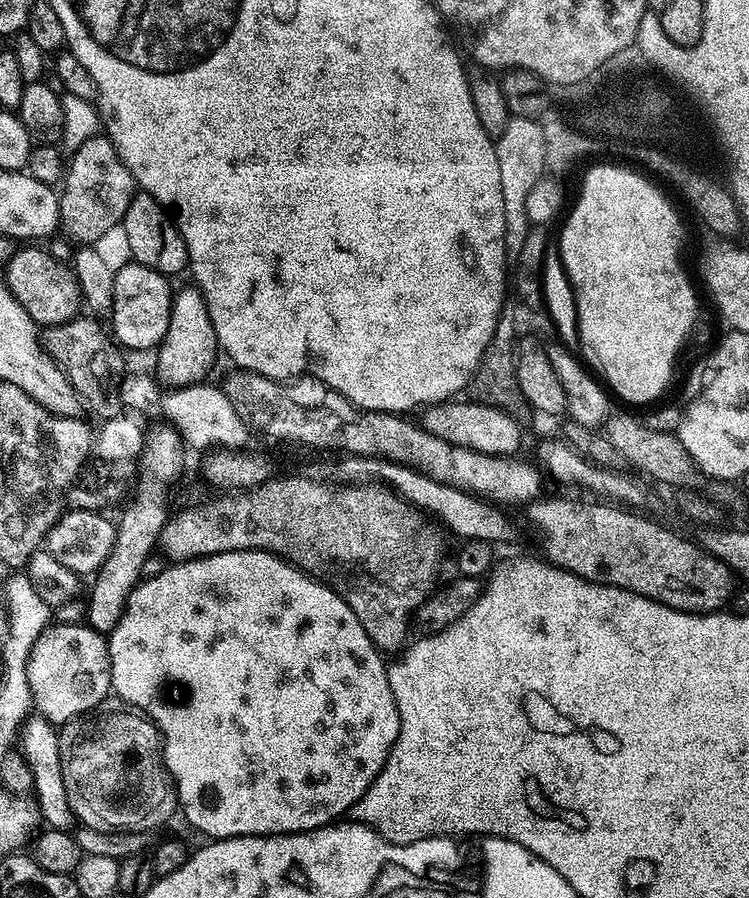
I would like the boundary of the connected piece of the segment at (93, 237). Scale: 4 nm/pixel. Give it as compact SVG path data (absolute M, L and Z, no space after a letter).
M97 134L71 153L60 194L61 223L78 242L94 244L107 230L123 223L135 193L135 180L118 158L112 140L107 135Z

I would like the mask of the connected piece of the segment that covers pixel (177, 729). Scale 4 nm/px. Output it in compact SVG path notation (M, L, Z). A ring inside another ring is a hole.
M238 550L237 552L219 552L213 556L198 556L195 560L182 560L167 565L169 568L161 570L157 576L149 575L141 579L140 583L133 588L128 596L124 607L124 613L116 623L116 629L110 634L108 640L108 653L110 654L110 674L112 675L112 692L120 695L125 700L125 705L131 706L137 713L143 714L156 725L162 741L164 753L164 765L168 767L169 774L176 784L176 799L179 811L184 812L188 824L197 828L204 838L215 838L218 840L229 840L231 836L283 836L289 832L312 832L315 828L326 828L329 824L339 821L340 816L351 813L352 807L366 794L366 790L378 778L378 774L384 768L386 758L398 738L400 719L398 718L398 706L394 702L394 694L390 690L390 678L388 677L388 664L379 648L370 642L366 630L362 630L362 622L358 622L358 614L350 610L348 603L343 600L336 591L323 584L320 580L300 571L295 564L288 563L283 556L276 556L272 552L260 552L254 550Z

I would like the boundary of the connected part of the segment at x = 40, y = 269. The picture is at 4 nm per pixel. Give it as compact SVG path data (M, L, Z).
M20 246L16 253L12 252L7 257L2 279L8 284L10 294L38 326L61 324L71 320L82 308L82 293L76 278L67 267L64 269L42 249L28 247L32 246Z

